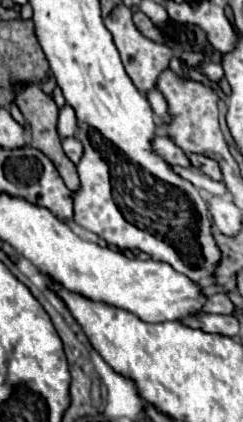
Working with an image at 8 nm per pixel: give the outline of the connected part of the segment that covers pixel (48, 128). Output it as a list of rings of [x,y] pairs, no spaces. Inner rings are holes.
[[[24,84],[24,86],[16,86],[16,104],[18,104],[22,116],[32,126],[32,146],[38,148],[40,152],[44,152],[52,160],[52,164],[60,172],[66,188],[70,192],[78,192],[80,190],[80,178],[76,172],[76,164],[72,164],[70,158],[62,150],[62,140],[58,136],[58,106],[54,104],[54,100],[48,94],[44,94],[38,84]]]

